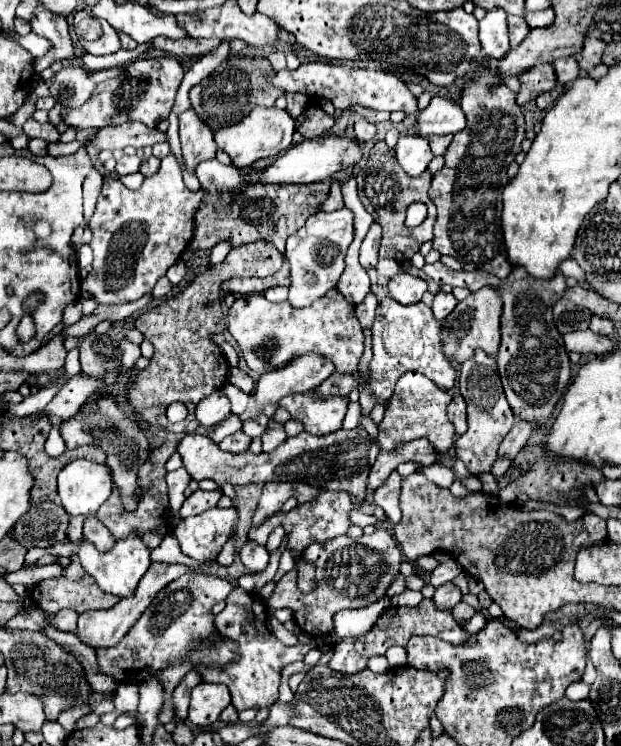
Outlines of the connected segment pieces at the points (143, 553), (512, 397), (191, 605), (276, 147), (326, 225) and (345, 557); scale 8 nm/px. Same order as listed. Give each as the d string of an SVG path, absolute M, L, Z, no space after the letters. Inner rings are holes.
M131 534L131 536L123 538L123 540L117 540L113 550L107 550L107 552L83 548L83 540L81 542L63 542L63 544L51 546L51 548L31 548L27 550L25 555L25 566L32 566L41 556L46 554L55 554L55 556L77 554L81 564L83 564L83 568L95 578L99 588L109 592L109 594L121 596L121 598L127 598L129 594L133 596L133 592L137 588L137 582L141 580L141 576L147 572L147 568L151 564L151 548L147 548L145 542L137 534Z
M441 262L425 264L423 272L427 274L427 278L435 280L441 286L443 284L449 284L453 288L455 286L465 286L471 292L475 292L475 290L483 288L485 284L491 284L493 288L497 288L501 292L501 296L503 296L503 316L501 316L501 334L503 334L503 338L501 338L501 346L499 346L499 352L497 352L497 364L499 364L499 376L501 376L501 382L503 382L503 390L505 390L505 396L507 396L509 406L511 406L515 416L519 416L521 420L527 420L531 424L543 426L549 420L549 416L553 414L555 404L563 398L563 392L567 390L567 386L571 382L569 356L567 356L567 350L563 346L563 338L561 338L561 334L557 332L557 328L553 324L553 314L551 314L553 300L557 302L565 294L571 293L571 288L565 286L565 276L557 270L557 274L551 280L539 280L539 278L533 278L531 274L525 274L525 270L521 270L517 266L517 268L513 268L513 272L505 280L499 280L493 274L487 274L485 270L455 272L455 270L447 268Z
M185 574L173 580L169 586L165 586L165 590L161 590L161 594L157 594L157 598L153 598L151 606L141 614L141 618L131 626L131 630L117 646L97 650L99 670L115 678L117 684L140 684L150 676L161 678L161 686L165 686L165 706L157 718L161 724L173 722L171 694L175 686L181 682L181 678L197 664L227 666L229 662L233 662L233 658L237 658L237 642L225 636L221 640L221 646L213 646L213 650L195 650L193 654L189 654L189 646L205 642L209 634L219 634L213 624L211 606L225 600L233 588L235 586L229 580L209 574ZM185 654L189 654L189 658L181 662Z
M257 106L241 122L217 130L215 142L223 152L227 152L231 156L233 164L241 168L241 166L251 166L257 160L275 158L275 156L283 154L293 142L293 132L295 132L295 120L287 114L287 110L279 110L275 106L271 106L271 108Z
M341 208L335 212L317 212L313 214L301 230L297 230L287 240L287 260L291 264L291 288L289 302L295 308L305 308L317 298L321 298L327 290L337 286L337 278L341 278L341 270L345 270L345 254L349 244L353 242L353 212L349 208Z
M375 530L371 536L357 540L349 536L337 536L329 542L317 542L305 550L305 560L317 568L317 588L309 594L297 590L295 570L289 570L275 586L267 600L267 608L291 608L301 632L309 636L325 636L333 630L333 616L343 608L363 608L385 596L387 586L399 574L401 550L387 530Z

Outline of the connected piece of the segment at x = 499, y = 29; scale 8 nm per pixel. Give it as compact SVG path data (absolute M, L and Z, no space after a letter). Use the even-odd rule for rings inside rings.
M493 8L487 12L483 20L479 20L479 40L487 58L501 60L509 52L509 36L507 36L507 14L501 8Z

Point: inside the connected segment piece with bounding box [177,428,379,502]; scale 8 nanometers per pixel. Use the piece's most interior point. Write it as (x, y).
(340, 461)

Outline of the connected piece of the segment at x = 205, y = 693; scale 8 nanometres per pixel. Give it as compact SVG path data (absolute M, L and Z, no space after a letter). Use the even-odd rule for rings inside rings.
M197 684L191 690L191 704L189 704L189 722L197 728L211 726L221 710L231 704L231 694L223 684Z

